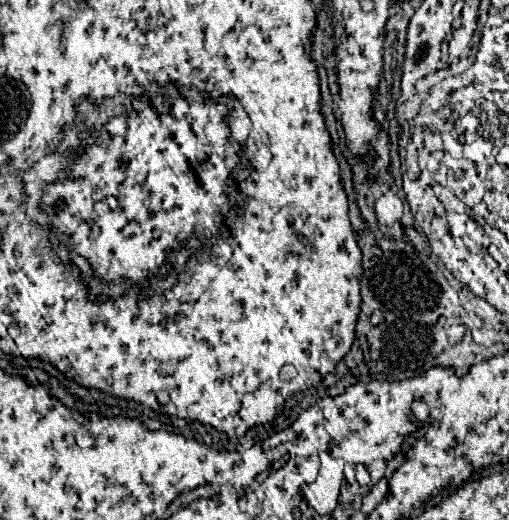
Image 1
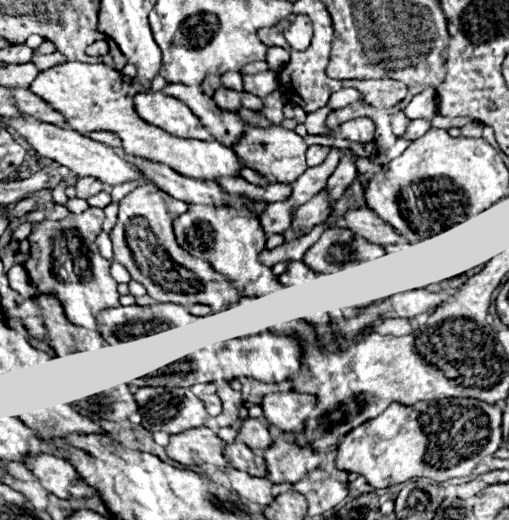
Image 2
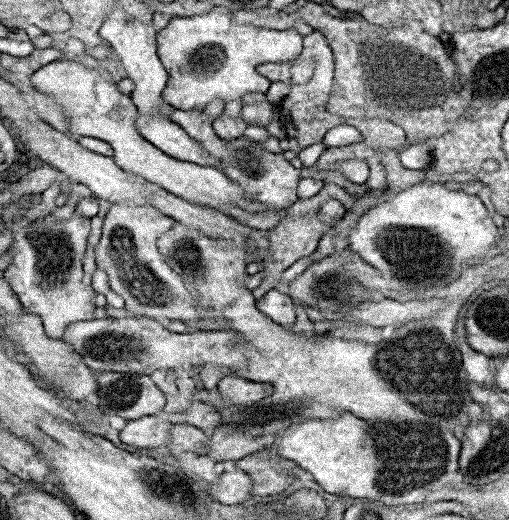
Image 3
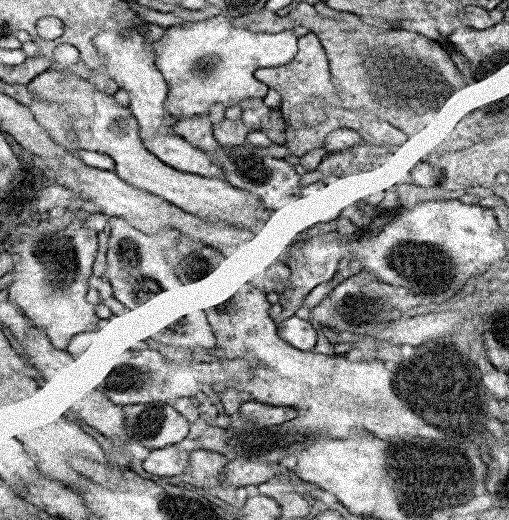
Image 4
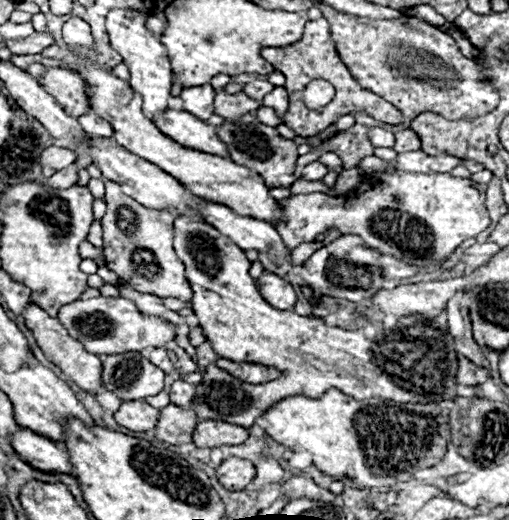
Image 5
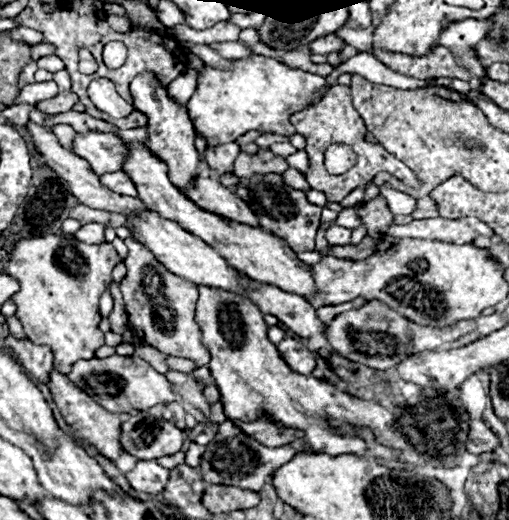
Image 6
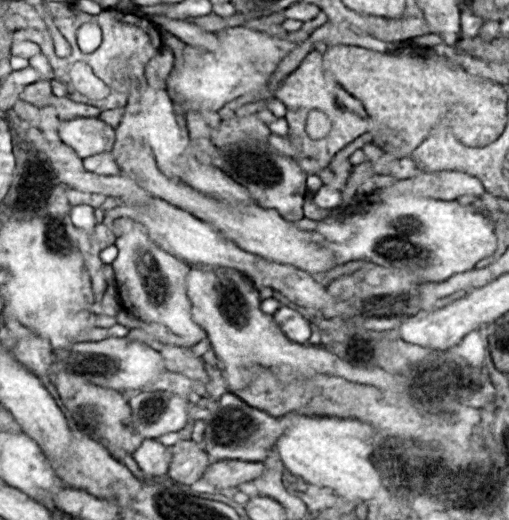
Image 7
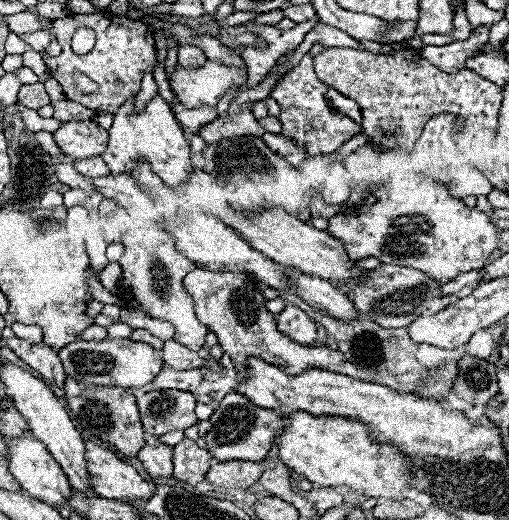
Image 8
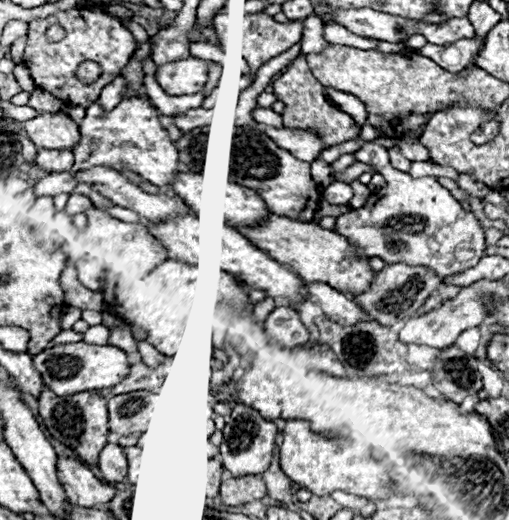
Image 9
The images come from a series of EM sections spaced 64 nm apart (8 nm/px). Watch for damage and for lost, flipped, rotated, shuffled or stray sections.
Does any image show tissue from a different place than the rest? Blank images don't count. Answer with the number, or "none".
1

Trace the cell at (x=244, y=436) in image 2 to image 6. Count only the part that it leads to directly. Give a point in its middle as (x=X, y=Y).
(x=194, y=456)

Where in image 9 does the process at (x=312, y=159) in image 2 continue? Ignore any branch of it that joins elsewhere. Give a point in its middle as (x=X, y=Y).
(x=340, y=193)

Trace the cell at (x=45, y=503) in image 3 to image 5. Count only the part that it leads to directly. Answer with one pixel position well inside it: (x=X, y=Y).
(x=50, y=506)

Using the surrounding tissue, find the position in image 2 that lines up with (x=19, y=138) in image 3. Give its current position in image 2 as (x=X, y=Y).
(x=26, y=141)

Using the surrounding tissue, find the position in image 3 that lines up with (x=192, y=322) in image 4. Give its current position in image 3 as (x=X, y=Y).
(x=170, y=291)

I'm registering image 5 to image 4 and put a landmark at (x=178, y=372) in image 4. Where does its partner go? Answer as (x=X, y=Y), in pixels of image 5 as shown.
(x=154, y=324)

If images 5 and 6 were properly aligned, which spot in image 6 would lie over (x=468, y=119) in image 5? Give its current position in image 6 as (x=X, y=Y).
(x=491, y=189)

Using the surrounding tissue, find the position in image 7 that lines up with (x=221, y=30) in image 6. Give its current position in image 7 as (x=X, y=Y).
(x=193, y=5)

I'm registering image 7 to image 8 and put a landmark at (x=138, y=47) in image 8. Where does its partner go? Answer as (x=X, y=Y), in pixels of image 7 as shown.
(x=144, y=46)

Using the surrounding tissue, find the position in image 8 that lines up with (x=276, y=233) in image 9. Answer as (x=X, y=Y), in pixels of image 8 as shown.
(x=278, y=233)

